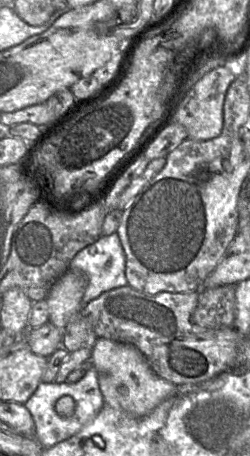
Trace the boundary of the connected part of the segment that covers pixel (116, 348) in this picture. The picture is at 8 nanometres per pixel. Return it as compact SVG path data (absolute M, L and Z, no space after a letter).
M98 338L92 349L91 360L98 373L105 404L123 413L136 417L146 416L176 392L177 385L159 377L144 355L131 344Z

